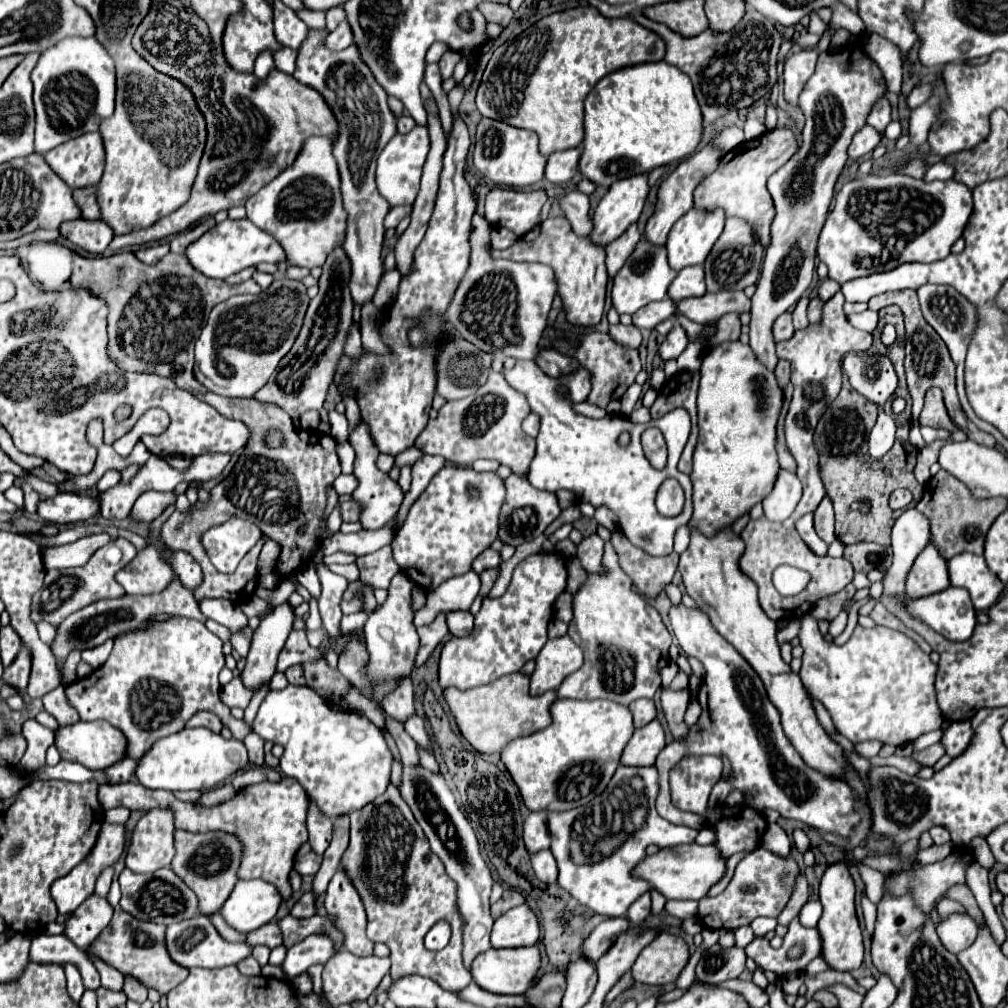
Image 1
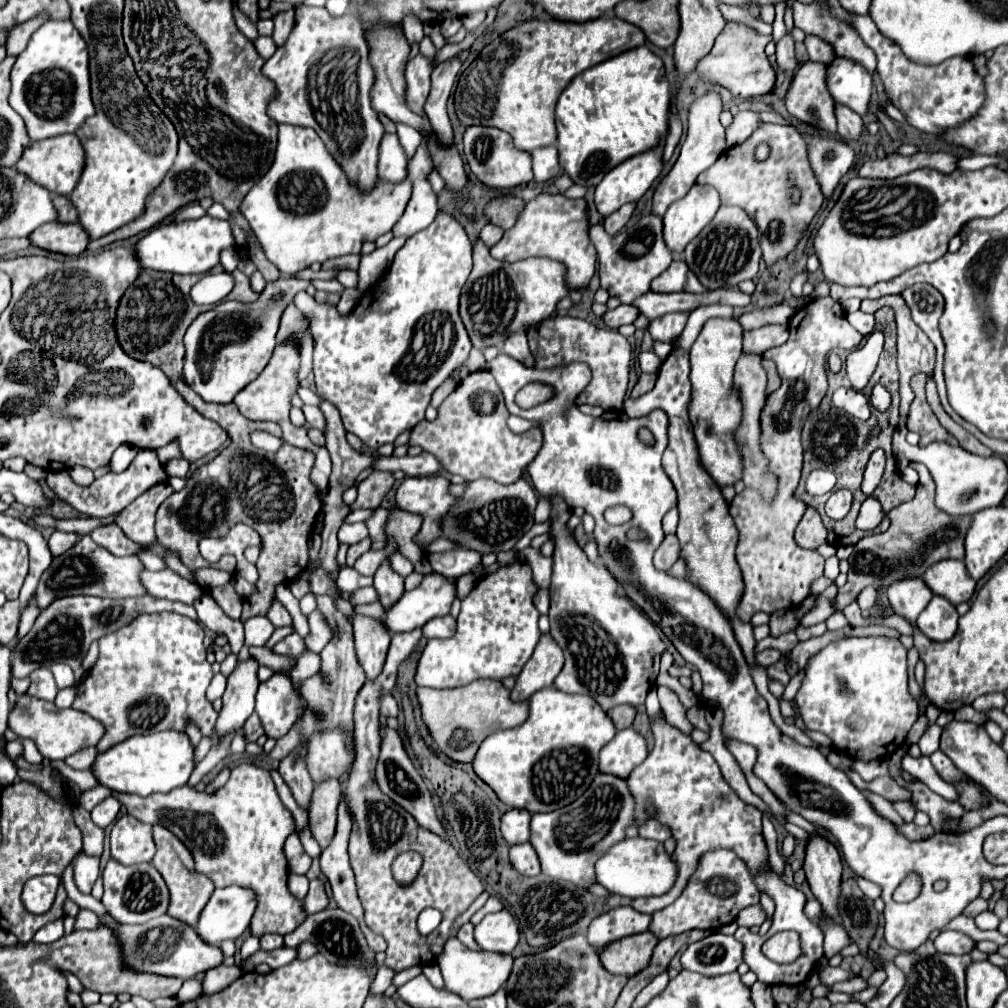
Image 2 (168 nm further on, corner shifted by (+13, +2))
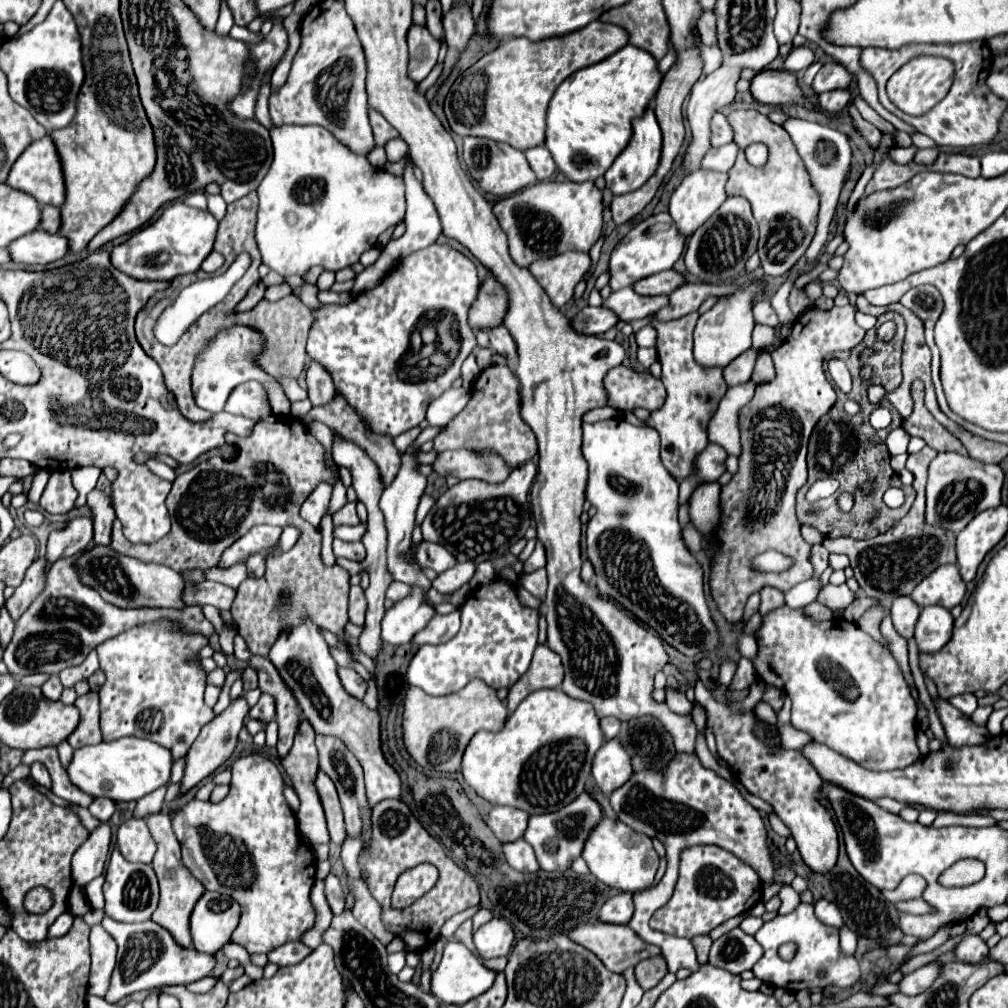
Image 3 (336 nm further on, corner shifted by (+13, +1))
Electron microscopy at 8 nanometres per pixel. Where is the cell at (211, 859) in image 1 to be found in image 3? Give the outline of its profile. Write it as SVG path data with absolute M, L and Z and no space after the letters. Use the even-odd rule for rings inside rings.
M166 811L152 813L150 817L146 817L146 825L148 825L148 829L150 829L150 833L152 833L152 837L158 845L152 867L158 875L158 883L160 883L160 903L158 903L156 911L152 913L152 921L162 925L166 931L170 931L170 935L174 937L174 941L180 947L192 947L188 917L192 913L192 905L200 899L200 893L204 893L204 885L200 881L196 881L192 877L192 873L188 873L188 869L184 867L184 863L180 859L180 843L176 841L176 835L172 831L172 823L168 819L168 813Z

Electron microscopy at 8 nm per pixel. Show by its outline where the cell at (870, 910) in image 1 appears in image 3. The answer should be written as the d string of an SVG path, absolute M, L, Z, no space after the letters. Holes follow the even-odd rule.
M928 963L920 969L916 969L914 973L908 973L908 977L902 981L902 985L908 985L908 991L902 991L906 995L918 995L924 993L926 989L932 987L932 983L940 977L942 973L942 965L940 963Z

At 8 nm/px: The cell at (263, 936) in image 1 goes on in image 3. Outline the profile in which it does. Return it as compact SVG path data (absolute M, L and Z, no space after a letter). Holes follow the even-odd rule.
M288 943L288 945L282 945L280 949L274 949L272 953L268 953L268 959L270 963L276 963L278 967L288 967L288 965L294 965L294 963L300 963L302 959L306 959L308 955L312 953L310 947L306 947L304 943Z

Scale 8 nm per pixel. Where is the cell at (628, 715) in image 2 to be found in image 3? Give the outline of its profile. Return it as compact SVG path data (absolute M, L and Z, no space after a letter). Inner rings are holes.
M604 717L604 719L600 719L600 729L602 729L606 741L614 739L616 733L620 731L620 721L616 717Z

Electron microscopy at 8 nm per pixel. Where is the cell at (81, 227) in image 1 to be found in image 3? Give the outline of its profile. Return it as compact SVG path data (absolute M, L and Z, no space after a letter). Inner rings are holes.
M40 229L30 231L16 239L10 247L10 257L14 263L22 265L48 265L68 251L68 241L60 233L44 233Z

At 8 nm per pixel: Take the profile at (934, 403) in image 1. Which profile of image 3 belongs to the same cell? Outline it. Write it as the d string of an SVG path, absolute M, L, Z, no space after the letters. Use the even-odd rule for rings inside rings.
M922 381L912 383L912 399L914 399L914 413L908 419L904 419L902 429L912 437L924 439L926 445L930 445L936 451L954 451L960 455L968 455L966 447L944 425L940 425L932 417L932 413L924 407Z

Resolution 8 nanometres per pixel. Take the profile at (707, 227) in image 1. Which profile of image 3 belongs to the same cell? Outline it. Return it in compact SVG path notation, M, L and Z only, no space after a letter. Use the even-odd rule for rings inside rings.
M698 169L698 171L686 175L682 179L682 183L676 187L676 191L670 197L670 215L686 237L690 237L704 221L708 221L718 211L722 201L728 197L726 189L724 189L726 181L728 181L728 173Z

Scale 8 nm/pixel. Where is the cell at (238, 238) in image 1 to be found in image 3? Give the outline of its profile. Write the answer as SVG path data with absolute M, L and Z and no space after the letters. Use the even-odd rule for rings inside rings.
M172 201L164 207L162 215L156 221L136 231L122 245L116 245L110 251L110 261L116 269L134 279L170 281L174 277L200 269L200 263L214 247L216 229L218 221L210 215L210 211L200 211L184 205L182 201Z

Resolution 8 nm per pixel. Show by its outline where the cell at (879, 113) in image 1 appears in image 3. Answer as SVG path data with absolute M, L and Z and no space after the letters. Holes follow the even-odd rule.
M836 61L824 63L822 69L816 73L812 89L816 93L824 93L824 91L832 91L832 89L844 89L850 85L852 75L848 73L848 69Z

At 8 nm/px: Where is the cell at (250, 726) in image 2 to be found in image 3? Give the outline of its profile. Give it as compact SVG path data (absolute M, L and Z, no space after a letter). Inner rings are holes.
M262 693L260 695L260 699L258 699L258 703L250 709L250 719L260 719L260 721L264 721L264 723L270 723L272 719L274 719L274 707L276 703L274 703L274 697L272 695L268 695L268 693Z

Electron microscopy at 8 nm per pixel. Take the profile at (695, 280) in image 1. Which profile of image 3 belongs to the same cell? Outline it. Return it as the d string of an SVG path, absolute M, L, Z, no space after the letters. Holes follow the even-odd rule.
M670 269L664 273L656 273L652 277L644 277L640 281L636 281L636 285L632 287L638 295L668 295L672 293L672 289L676 289L676 285L682 285L684 279L678 271Z

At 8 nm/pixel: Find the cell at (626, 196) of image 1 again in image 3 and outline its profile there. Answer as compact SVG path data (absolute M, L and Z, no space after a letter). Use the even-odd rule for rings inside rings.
M648 107L644 111L644 117L636 117L636 121L632 121L632 139L626 145L626 149L616 157L612 167L606 171L606 187L610 187L614 195L636 191L640 185L644 185L644 181L648 181L656 173L656 167L660 163L660 149L662 131L654 117L654 109Z

